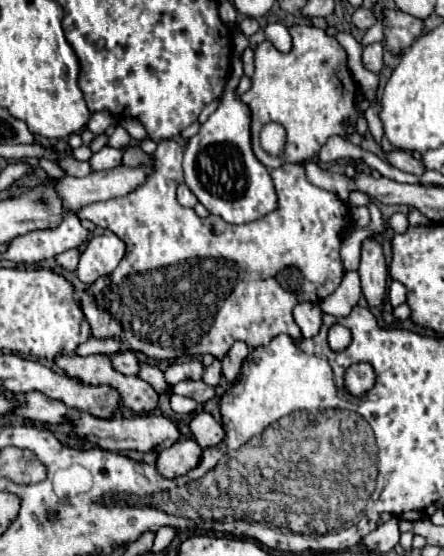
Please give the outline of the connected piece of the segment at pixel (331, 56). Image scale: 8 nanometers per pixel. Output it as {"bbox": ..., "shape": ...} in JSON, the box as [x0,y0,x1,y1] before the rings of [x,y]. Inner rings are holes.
{"bbox":[241,25,361,169],"shape":[[[295,25],[289,33],[293,37],[293,49],[287,55],[279,53],[271,41],[263,41],[255,49],[253,85],[245,95],[241,95],[241,101],[251,109],[253,153],[267,169],[275,169],[285,161],[311,161],[329,137],[347,137],[347,123],[355,127],[361,115],[357,109],[359,87],[351,79],[347,55],[339,41],[313,25]],[[269,121],[281,123],[287,131],[283,157],[269,157],[259,145],[259,129]]]}

